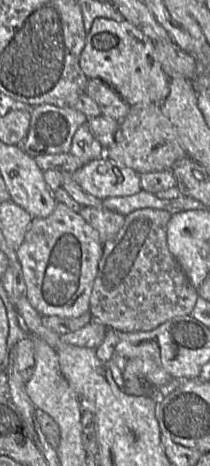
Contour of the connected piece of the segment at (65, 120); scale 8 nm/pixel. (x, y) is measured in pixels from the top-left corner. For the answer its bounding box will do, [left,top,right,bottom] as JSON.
[20,106,88,157]

